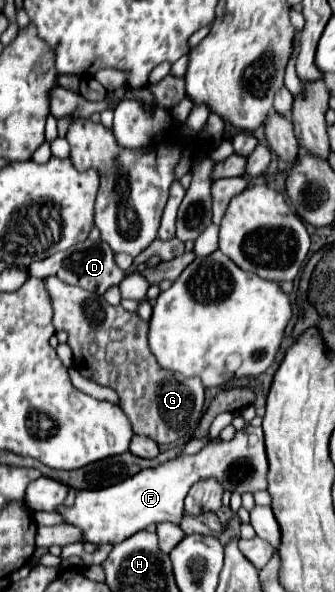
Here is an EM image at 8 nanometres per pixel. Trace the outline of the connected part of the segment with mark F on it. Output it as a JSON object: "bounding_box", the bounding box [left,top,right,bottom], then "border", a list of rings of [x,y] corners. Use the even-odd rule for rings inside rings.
{"bounding_box":[57,424,269,544],"border":[[[249,424],[247,428],[239,430],[229,442],[209,442],[197,454],[177,456],[155,468],[141,470],[115,486],[103,490],[77,490],[75,504],[71,508],[59,506],[57,510],[63,514],[67,524],[75,524],[85,532],[83,542],[119,544],[129,536],[137,534],[139,530],[145,530],[149,524],[181,524],[183,500],[195,482],[215,478],[219,480],[223,490],[237,494],[255,494],[259,490],[267,490],[267,468],[269,464],[265,456],[263,430]]]}

